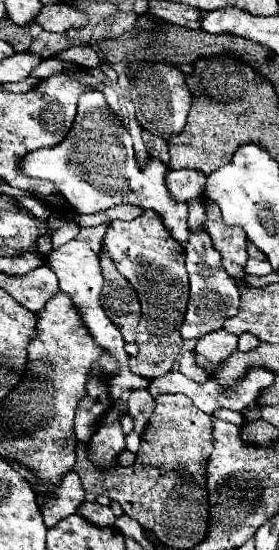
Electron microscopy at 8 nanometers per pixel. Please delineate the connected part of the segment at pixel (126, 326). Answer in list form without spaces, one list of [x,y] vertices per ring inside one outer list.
[[[101,249],[99,253],[99,261],[105,277],[105,289],[101,291],[101,307],[105,309],[113,325],[117,325],[123,339],[127,343],[135,343],[135,329],[141,317],[139,297],[131,283],[117,271],[105,249]]]

